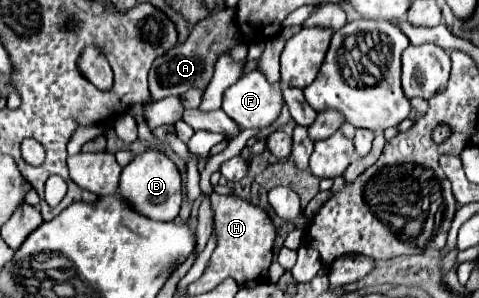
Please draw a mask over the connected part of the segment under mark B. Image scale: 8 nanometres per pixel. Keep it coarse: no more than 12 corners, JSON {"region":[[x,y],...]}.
{"region":[[160,151],[138,153],[118,197],[140,215],[172,221],[182,179]]}

